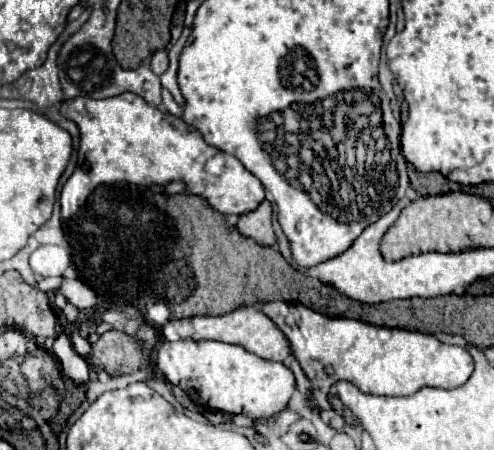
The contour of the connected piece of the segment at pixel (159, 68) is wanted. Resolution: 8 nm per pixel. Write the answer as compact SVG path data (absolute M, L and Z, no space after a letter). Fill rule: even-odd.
M159 50L153 54L151 58L151 70L155 74L163 74L167 70L167 64L169 64L169 58L167 58L167 50Z

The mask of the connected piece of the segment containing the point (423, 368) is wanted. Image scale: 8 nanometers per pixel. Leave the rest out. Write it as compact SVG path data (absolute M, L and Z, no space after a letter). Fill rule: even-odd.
M265 302L261 310L287 336L293 356L313 384L313 398L323 410L331 408L327 394L339 380L349 380L369 394L409 396L423 386L457 388L473 374L471 354L461 346L439 342L433 334L373 326L353 318L329 318L299 302ZM327 366L333 368L333 374L325 372Z

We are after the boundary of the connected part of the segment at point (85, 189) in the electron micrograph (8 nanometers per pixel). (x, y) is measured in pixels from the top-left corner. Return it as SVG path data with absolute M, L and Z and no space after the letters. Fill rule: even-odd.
M123 92L105 100L85 98L85 112L67 114L79 126L81 146L77 168L63 184L59 202L63 218L71 218L87 196L99 184L131 182L139 186L169 184L183 180L191 194L203 196L221 214L247 214L259 206L265 198L263 184L245 170L245 166L231 154L225 154L225 170L219 176L211 176L203 170L205 162L217 154L217 148L209 146L201 132L181 118L163 112L147 104L133 92Z

